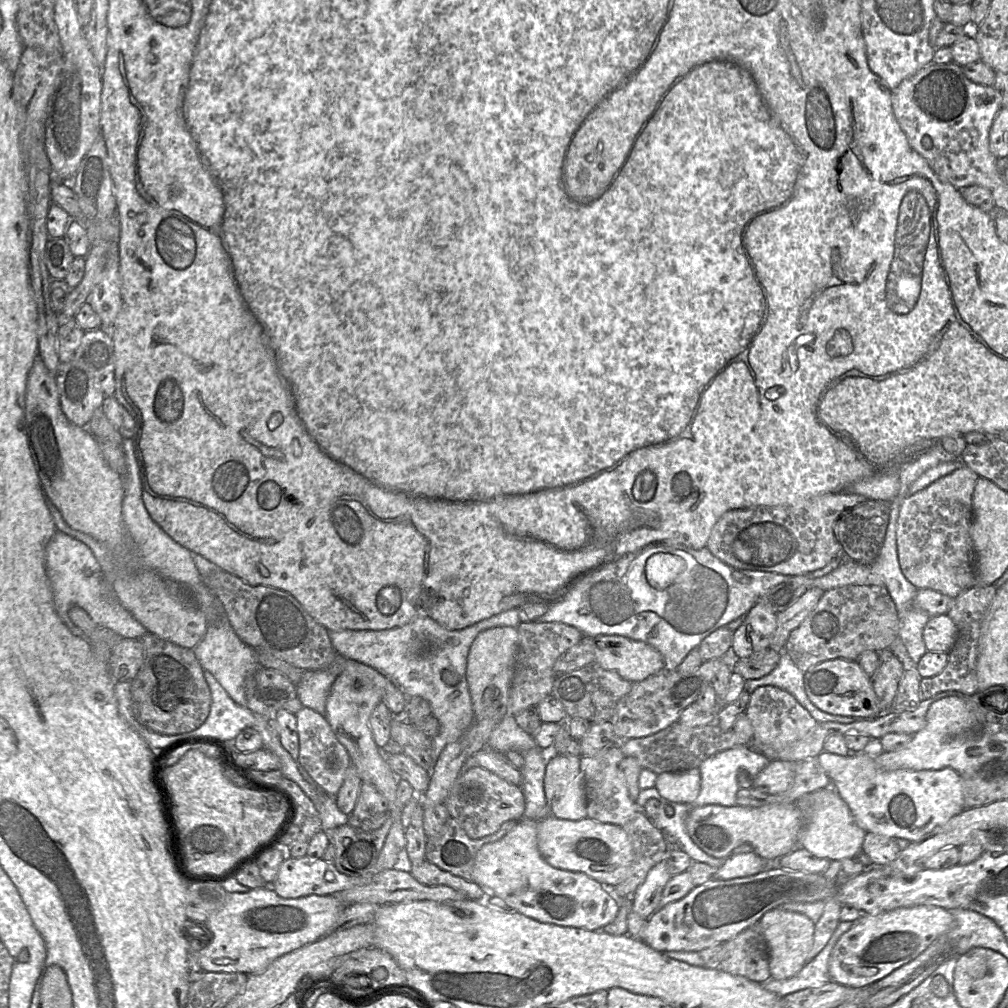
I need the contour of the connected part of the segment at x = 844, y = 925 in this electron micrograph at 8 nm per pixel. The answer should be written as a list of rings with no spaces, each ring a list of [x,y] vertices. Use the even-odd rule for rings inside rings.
[[[841,921],[823,950],[809,960],[795,976],[785,980],[774,980],[760,983],[761,986],[779,997],[804,990],[806,988],[817,988],[825,985],[831,980],[829,975],[829,960],[833,949],[843,934],[853,928],[857,921]]]

